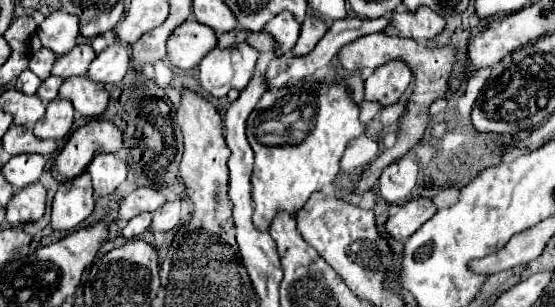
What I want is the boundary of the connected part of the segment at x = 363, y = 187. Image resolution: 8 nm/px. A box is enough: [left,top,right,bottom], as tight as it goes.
[339,33,457,195]

